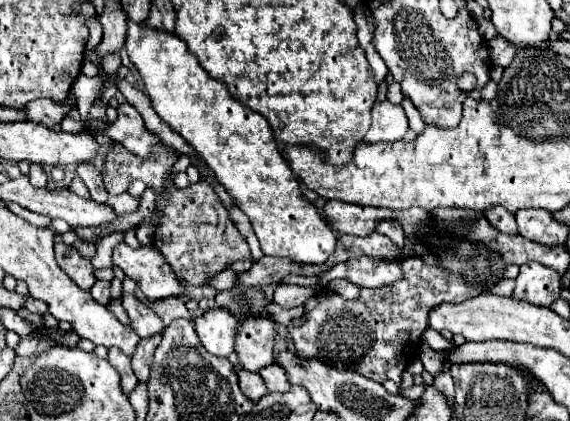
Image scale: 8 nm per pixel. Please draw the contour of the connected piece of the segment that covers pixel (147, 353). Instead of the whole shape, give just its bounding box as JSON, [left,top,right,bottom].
[131,336,161,384]

